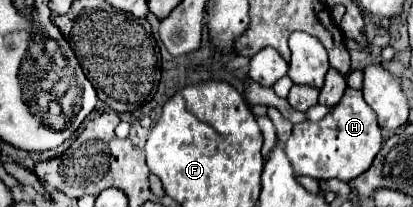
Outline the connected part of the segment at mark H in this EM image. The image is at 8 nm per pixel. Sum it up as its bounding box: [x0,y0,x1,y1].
[284,89,382,181]

